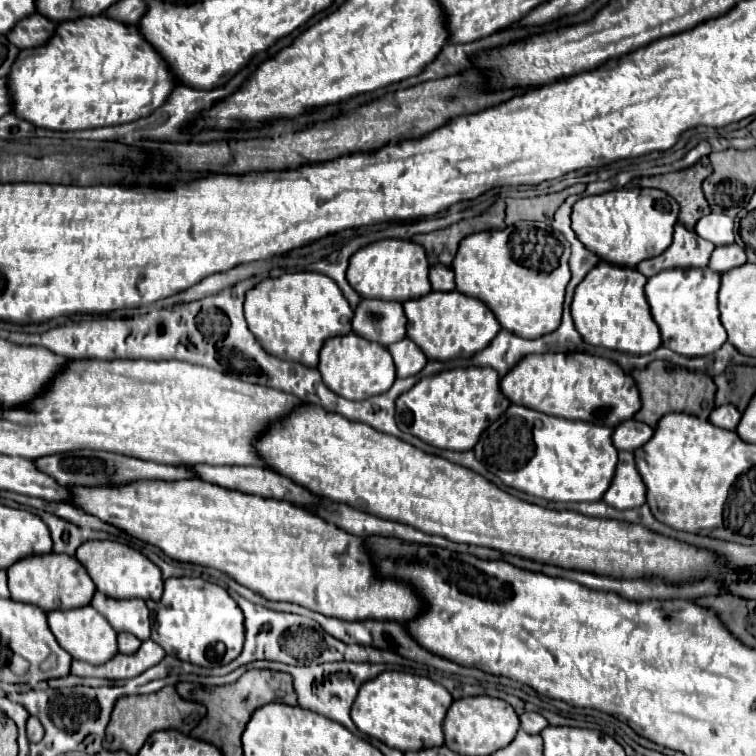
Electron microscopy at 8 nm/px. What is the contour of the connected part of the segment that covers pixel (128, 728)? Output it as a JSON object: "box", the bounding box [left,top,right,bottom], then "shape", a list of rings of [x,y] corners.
{"box":[103,687,205,755],"shape":[[[163,687],[161,691],[151,695],[127,695],[115,703],[103,747],[109,751],[125,749],[131,755],[137,755],[151,733],[161,729],[179,729],[183,733],[189,733],[203,717],[205,717],[205,707],[193,701],[185,701],[183,705],[183,699],[177,695],[175,687]]]}

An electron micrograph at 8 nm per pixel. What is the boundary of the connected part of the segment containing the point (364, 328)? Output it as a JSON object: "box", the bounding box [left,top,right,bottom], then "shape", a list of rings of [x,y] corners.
{"box":[353,299,407,345],"shape":[[[363,299],[353,315],[353,333],[381,345],[391,345],[405,337],[407,317],[397,301]]]}

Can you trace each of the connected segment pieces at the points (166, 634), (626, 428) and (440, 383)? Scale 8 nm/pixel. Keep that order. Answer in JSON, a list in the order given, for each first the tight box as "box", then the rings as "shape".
[{"box":[147,577,243,667],"shape":[[[171,577],[165,581],[165,593],[161,601],[147,601],[147,605],[151,617],[150,638],[157,641],[169,655],[175,655],[181,661],[201,667],[217,667],[231,663],[243,649],[243,613],[231,595],[215,583],[191,577]]]},{"box":[613,419,653,451],"shape":[[[627,419],[615,429],[613,445],[623,451],[635,451],[641,445],[645,445],[651,437],[653,437],[653,427],[637,421],[637,419]]]},{"box":[397,367,511,451],"shape":[[[489,367],[449,369],[431,377],[423,377],[413,389],[397,399],[397,425],[425,443],[441,449],[469,451],[477,445],[477,437],[493,423],[511,401],[499,389],[499,373]]]}]

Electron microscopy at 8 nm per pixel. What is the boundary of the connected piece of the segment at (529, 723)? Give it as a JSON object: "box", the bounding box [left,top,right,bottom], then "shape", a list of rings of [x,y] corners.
{"box":[521,713,549,735],"shape":[[[523,713],[521,717],[521,729],[525,731],[525,733],[531,733],[531,735],[537,735],[537,733],[541,733],[549,723],[547,723],[547,719],[541,715],[541,713]]]}

